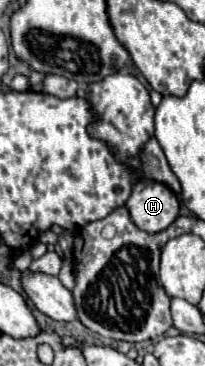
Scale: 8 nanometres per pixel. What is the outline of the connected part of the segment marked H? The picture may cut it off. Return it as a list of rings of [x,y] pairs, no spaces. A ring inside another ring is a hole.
[[[144,178],[134,182],[126,208],[130,210],[132,222],[140,230],[156,234],[166,230],[176,220],[180,202],[178,196],[166,184]]]

